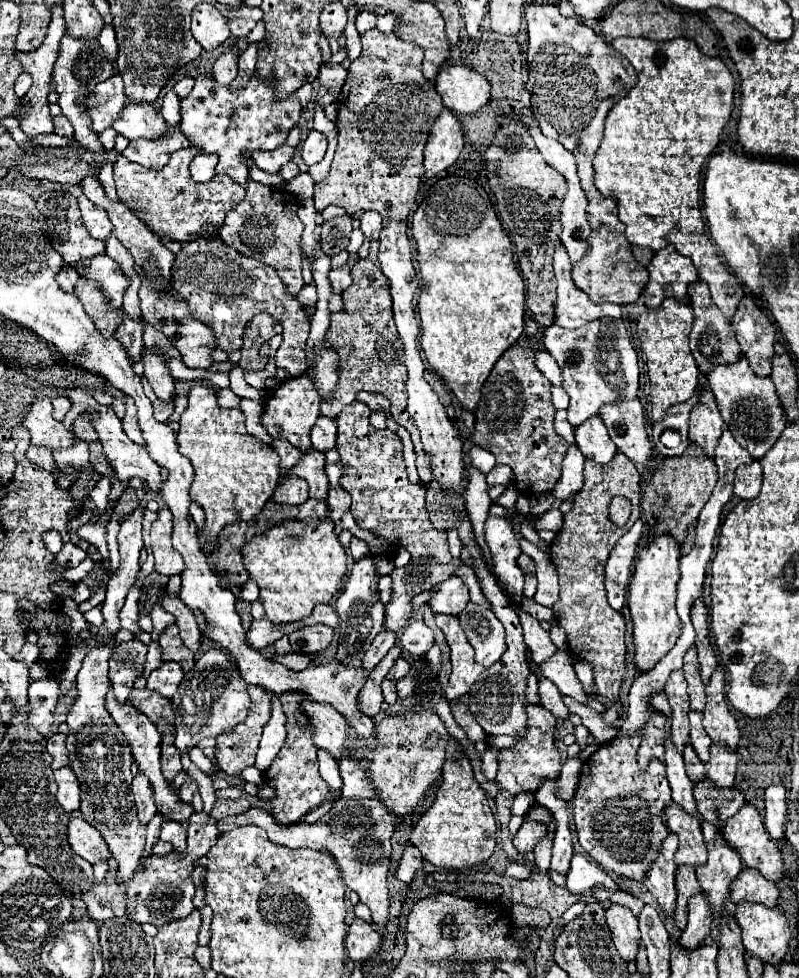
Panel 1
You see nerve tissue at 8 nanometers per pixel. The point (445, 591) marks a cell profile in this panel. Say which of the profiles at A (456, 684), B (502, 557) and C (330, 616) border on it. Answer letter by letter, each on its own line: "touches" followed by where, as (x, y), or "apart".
A: touches (447, 614)
B: apart
C: apart

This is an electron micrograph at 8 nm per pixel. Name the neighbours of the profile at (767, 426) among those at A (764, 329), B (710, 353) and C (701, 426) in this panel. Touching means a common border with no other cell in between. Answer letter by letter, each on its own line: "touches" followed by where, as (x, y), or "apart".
A: touches (752, 368)
B: touches (724, 364)
C: touches (717, 406)

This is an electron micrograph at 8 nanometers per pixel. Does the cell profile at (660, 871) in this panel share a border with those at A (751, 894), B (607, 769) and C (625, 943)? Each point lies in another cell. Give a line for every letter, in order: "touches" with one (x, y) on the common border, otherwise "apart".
A: apart
B: touches (656, 857)
C: apart

